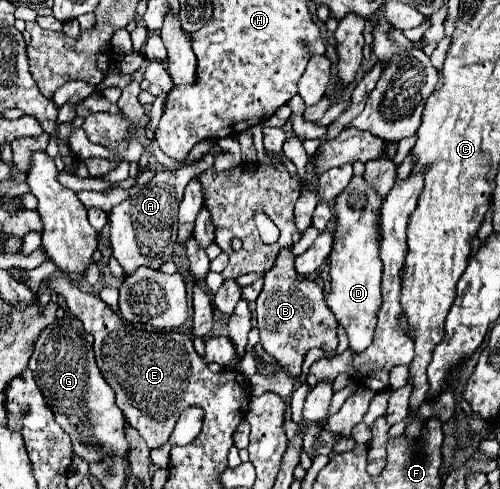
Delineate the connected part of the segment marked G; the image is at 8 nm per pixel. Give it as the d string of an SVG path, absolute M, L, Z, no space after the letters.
M67 312L63 318L57 318L53 324L43 328L41 336L35 342L33 356L29 360L29 368L33 370L35 382L39 384L39 390L43 392L43 396L47 400L47 406L55 414L55 422L71 436L75 456L79 456L87 464L101 462L101 460L111 458L111 456L127 458L127 438L125 438L125 432L123 432L123 428L125 428L123 412L117 408L115 392L103 380L103 376L101 376L101 372L95 364L93 338L91 338L89 332L83 330L81 322L75 316L71 316Z

